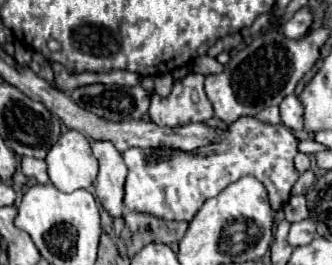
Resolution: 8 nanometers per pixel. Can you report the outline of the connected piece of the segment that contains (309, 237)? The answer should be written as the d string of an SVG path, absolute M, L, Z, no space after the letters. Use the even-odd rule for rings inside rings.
M302 220L302 222L296 222L292 224L290 228L290 234L288 234L288 242L290 246L306 246L310 244L312 240L316 238L316 226L312 226L310 220Z

